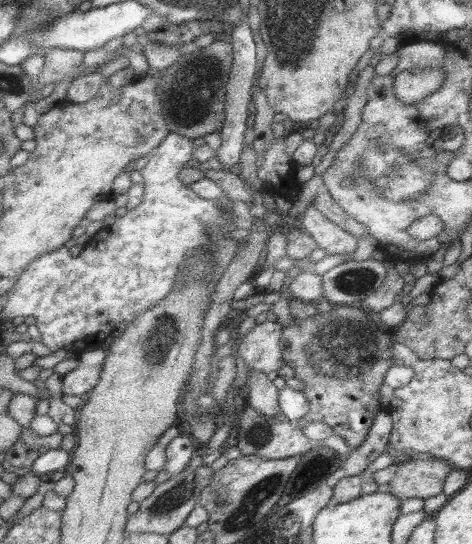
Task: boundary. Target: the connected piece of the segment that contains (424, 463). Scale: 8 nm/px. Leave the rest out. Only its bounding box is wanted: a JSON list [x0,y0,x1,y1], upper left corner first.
[389,459,454,499]

